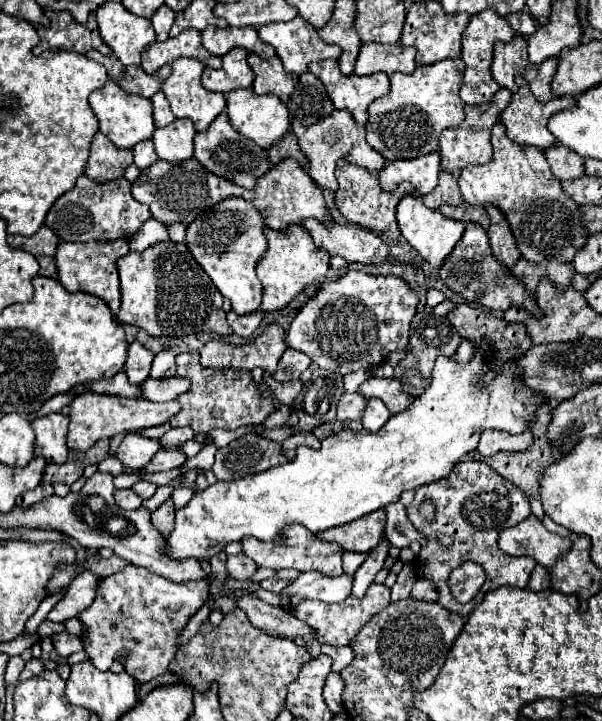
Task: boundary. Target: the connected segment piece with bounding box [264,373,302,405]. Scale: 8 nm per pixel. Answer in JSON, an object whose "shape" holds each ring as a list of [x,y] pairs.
{"shape":[[[270,373],[264,375],[264,383],[274,391],[278,403],[284,403],[284,405],[292,405],[296,395],[300,393],[300,387],[302,383],[300,381],[290,381],[290,383],[280,383],[280,381],[274,381]]]}

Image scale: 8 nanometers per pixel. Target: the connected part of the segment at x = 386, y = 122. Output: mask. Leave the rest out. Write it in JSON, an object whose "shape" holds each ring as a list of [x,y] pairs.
{"shape":[[[444,59],[434,65],[418,65],[414,73],[394,73],[390,77],[392,89],[388,95],[376,99],[368,107],[368,123],[366,123],[366,141],[370,147],[380,151],[384,159],[414,159],[416,155],[426,155],[432,151],[438,151],[438,137],[442,129],[456,127],[464,119],[464,103],[458,95],[462,85],[462,71],[464,61],[458,59]]]}

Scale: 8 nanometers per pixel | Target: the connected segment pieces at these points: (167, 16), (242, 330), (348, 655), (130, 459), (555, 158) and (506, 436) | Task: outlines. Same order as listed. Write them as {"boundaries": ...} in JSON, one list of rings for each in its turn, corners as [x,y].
{"boundaries":[[[[162,5],[154,15],[152,15],[152,27],[154,27],[154,31],[156,31],[156,39],[158,41],[164,41],[164,39],[168,39],[168,31],[170,31],[170,27],[172,27],[172,23],[174,23],[174,17],[176,17],[176,13],[168,7],[168,5]]],[[[232,311],[228,313],[228,325],[240,337],[250,337],[260,325],[260,321],[262,321],[262,311],[254,311],[252,315],[236,315]]],[[[322,645],[322,653],[328,655],[334,663],[332,663],[332,671],[340,673],[344,667],[348,667],[354,659],[354,651],[350,645],[344,647],[332,647],[332,645]]],[[[126,433],[126,437],[118,447],[116,457],[122,461],[126,469],[140,471],[150,463],[150,459],[156,455],[158,449],[160,449],[158,439],[150,439],[140,433]]],[[[554,143],[544,151],[544,155],[546,155],[548,163],[550,163],[552,175],[558,181],[578,179],[578,177],[584,175],[584,159],[580,155],[576,155],[572,149]]],[[[484,431],[478,443],[478,453],[482,457],[492,457],[500,451],[524,451],[532,445],[532,433],[524,431],[520,435],[512,435],[508,431]]]]}

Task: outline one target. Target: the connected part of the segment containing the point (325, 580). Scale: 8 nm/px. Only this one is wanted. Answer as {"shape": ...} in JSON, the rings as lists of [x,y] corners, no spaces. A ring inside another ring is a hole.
{"shape":[[[320,571],[300,573],[298,579],[292,581],[290,587],[282,591],[282,607],[292,611],[300,599],[320,599],[324,603],[340,603],[352,591],[352,575],[342,573],[340,577],[328,577]]]}

